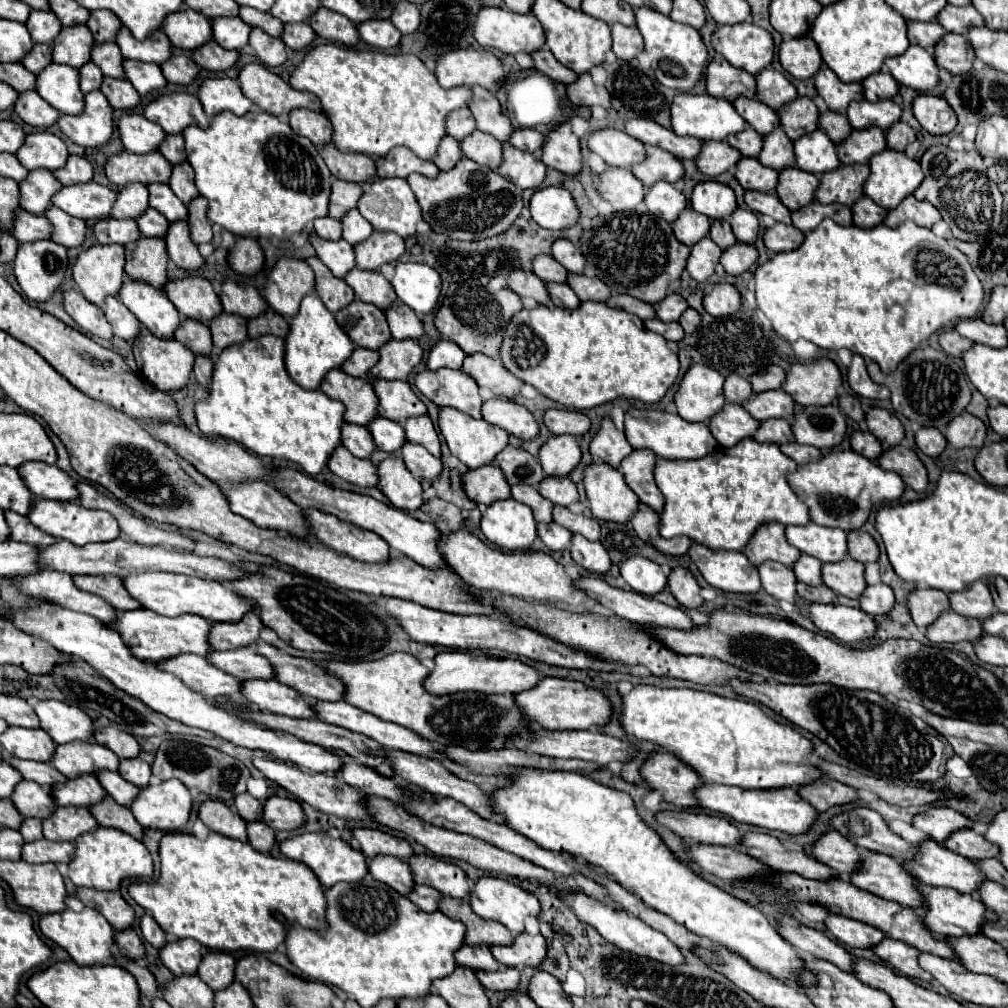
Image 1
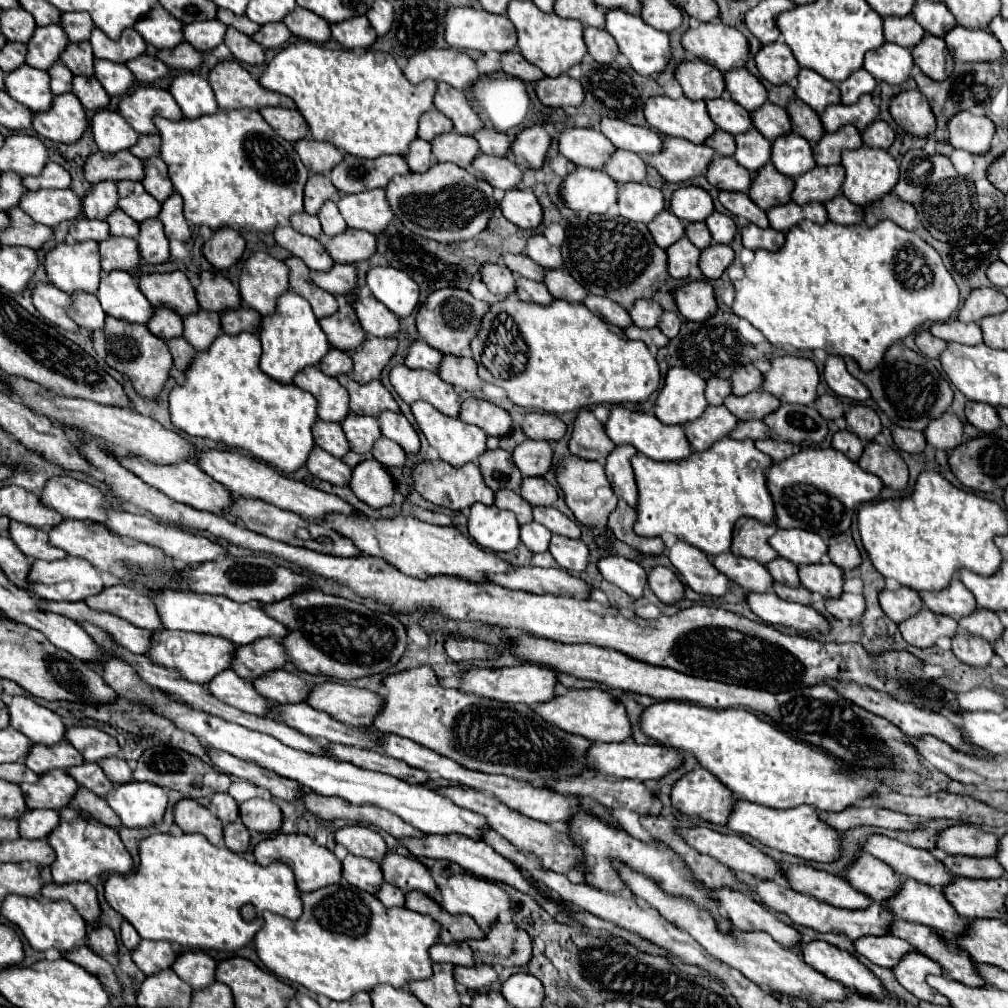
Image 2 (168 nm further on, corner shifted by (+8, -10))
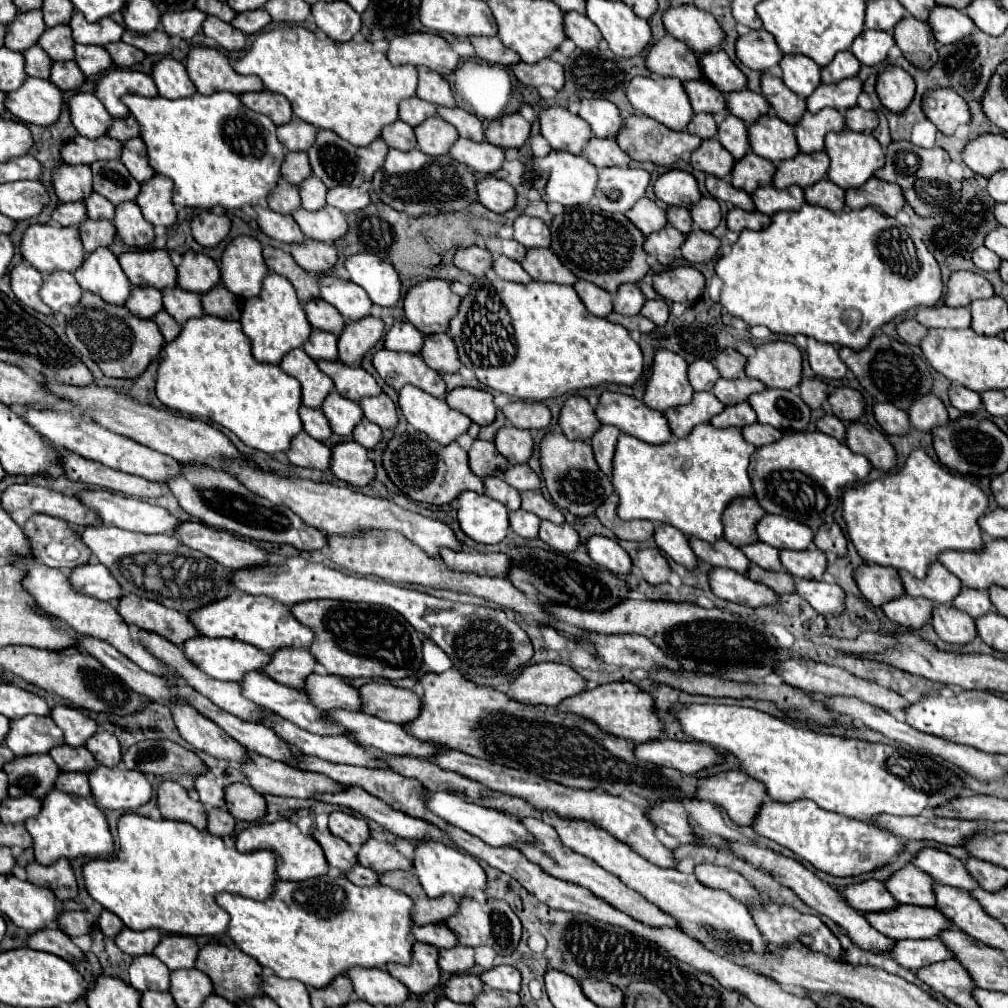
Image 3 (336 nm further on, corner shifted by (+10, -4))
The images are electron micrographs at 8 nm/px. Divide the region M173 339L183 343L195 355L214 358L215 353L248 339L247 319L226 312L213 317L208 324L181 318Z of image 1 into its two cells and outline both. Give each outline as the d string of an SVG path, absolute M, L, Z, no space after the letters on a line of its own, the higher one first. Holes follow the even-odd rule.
M222 312L213 317L207 326L210 329L214 353L248 339L247 319L239 315Z
M181 318L181 324L174 331L173 339L183 343L195 355L204 354L210 356L210 358L215 357L210 329L205 323L190 320L190 318Z

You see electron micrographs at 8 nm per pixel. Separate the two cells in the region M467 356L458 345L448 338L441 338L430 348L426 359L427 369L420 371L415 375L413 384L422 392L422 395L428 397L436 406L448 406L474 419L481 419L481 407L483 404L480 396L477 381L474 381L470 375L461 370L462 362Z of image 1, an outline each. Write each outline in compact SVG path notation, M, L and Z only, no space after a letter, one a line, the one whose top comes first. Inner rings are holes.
M441 338L430 348L426 359L427 369L449 368L461 370L462 362L467 356L458 345L448 338Z
M424 369L415 375L414 385L436 406L448 406L474 419L481 419L483 404L477 381L462 370Z

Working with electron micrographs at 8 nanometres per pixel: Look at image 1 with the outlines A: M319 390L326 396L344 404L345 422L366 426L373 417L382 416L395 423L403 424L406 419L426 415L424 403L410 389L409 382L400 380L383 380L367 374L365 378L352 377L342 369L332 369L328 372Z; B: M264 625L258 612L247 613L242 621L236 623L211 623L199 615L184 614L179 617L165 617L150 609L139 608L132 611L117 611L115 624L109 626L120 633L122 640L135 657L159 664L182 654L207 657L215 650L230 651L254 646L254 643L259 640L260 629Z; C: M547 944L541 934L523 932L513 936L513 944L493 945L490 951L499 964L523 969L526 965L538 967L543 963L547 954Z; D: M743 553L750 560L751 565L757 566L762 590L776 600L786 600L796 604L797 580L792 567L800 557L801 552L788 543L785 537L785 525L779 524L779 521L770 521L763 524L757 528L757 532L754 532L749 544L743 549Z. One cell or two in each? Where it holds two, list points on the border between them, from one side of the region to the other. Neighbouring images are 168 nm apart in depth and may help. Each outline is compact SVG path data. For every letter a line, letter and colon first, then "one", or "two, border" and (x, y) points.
A: two, border (365, 377), (377, 396), (376, 412), (378, 415)
B: two, border (211, 623), (208, 639), (215, 649)
C: one
D: two, border (756, 565), (764, 560), (771, 559), (791, 568)

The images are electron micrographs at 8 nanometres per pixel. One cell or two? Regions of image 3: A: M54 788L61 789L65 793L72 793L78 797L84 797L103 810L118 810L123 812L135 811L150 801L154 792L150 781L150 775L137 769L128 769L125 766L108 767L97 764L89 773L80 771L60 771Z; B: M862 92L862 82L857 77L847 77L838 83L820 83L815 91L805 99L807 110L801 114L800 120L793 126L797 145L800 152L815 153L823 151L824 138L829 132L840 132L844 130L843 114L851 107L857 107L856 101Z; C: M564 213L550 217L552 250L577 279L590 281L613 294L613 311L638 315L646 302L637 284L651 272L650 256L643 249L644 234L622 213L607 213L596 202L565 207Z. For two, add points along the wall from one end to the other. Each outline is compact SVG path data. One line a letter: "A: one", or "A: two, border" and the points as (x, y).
A: two, border (87, 774), (88, 787), (93, 801)
B: two, border (806, 110), (813, 113), (824, 106), (829, 106), (843, 113)
C: two, border (636, 284), (634, 282), (621, 283), (617, 287), (615, 294)

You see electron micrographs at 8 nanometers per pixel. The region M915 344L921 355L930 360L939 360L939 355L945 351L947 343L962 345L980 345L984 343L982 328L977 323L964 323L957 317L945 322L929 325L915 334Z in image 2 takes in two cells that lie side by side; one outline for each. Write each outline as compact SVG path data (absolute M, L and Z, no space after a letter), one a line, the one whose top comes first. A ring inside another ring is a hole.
M957 317L945 322L937 322L929 325L930 334L939 337L947 343L962 345L980 345L984 343L982 328L977 323L964 323Z
M929 329L919 330L919 332L915 334L915 341L917 348L920 349L921 355L930 358L930 360L938 361L939 355L942 351L945 351L947 346L947 341L931 335Z

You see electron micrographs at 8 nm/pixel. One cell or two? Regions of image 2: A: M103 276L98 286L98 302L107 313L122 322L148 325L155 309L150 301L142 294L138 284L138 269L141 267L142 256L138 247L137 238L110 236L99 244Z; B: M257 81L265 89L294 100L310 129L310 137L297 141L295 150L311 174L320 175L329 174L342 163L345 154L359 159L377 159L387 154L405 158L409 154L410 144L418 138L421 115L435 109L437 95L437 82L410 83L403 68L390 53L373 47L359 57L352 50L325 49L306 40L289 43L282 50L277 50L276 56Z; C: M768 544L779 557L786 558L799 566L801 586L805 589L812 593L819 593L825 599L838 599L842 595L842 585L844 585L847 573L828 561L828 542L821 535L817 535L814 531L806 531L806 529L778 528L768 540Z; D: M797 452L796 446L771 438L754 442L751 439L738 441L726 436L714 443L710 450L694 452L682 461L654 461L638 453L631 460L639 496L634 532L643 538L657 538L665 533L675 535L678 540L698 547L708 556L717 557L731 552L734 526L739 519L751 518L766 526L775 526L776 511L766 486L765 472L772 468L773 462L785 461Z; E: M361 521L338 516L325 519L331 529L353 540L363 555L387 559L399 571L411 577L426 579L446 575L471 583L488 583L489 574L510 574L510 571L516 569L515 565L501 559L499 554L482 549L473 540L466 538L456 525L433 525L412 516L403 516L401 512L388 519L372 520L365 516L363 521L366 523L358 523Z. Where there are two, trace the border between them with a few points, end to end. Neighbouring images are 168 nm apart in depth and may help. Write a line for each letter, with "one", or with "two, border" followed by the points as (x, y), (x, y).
A: two, border (103, 272), (126, 270), (136, 277)
B: two, border (310, 137), (327, 142), (344, 154)
C: two, border (827, 561), (813, 564), (799, 566)
D: two, border (755, 442), (754, 445), (773, 461)
E: one

